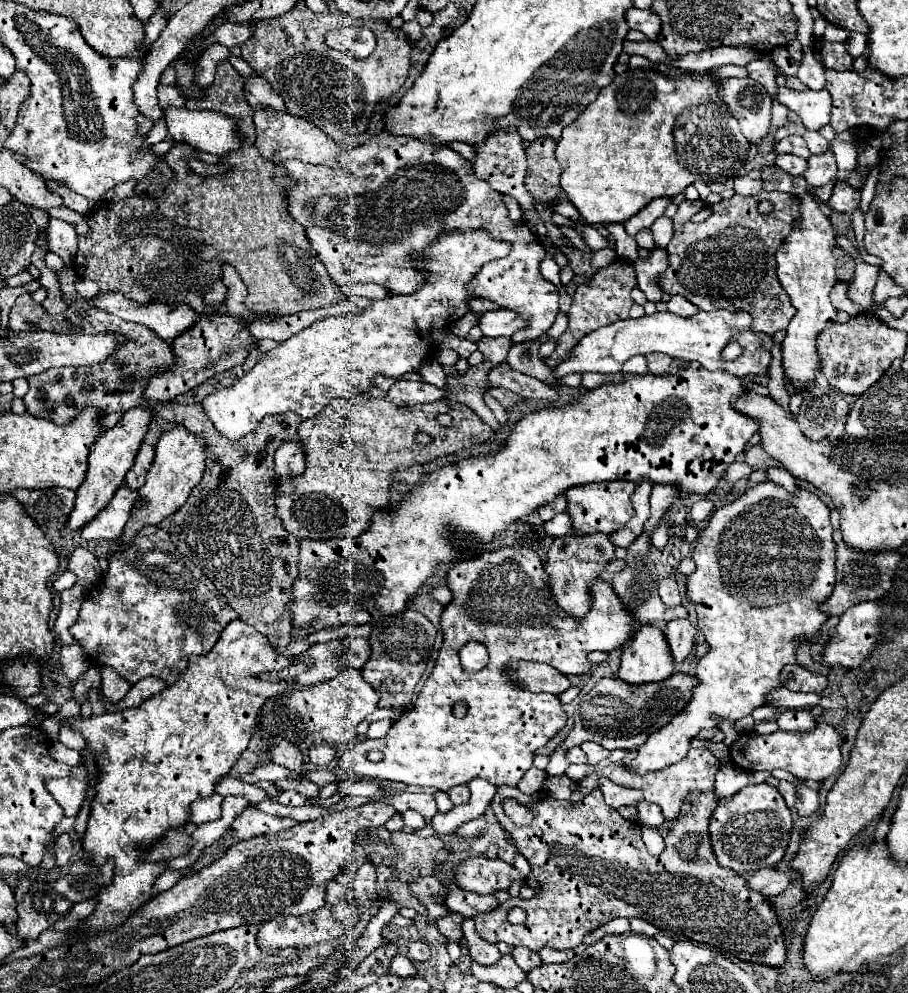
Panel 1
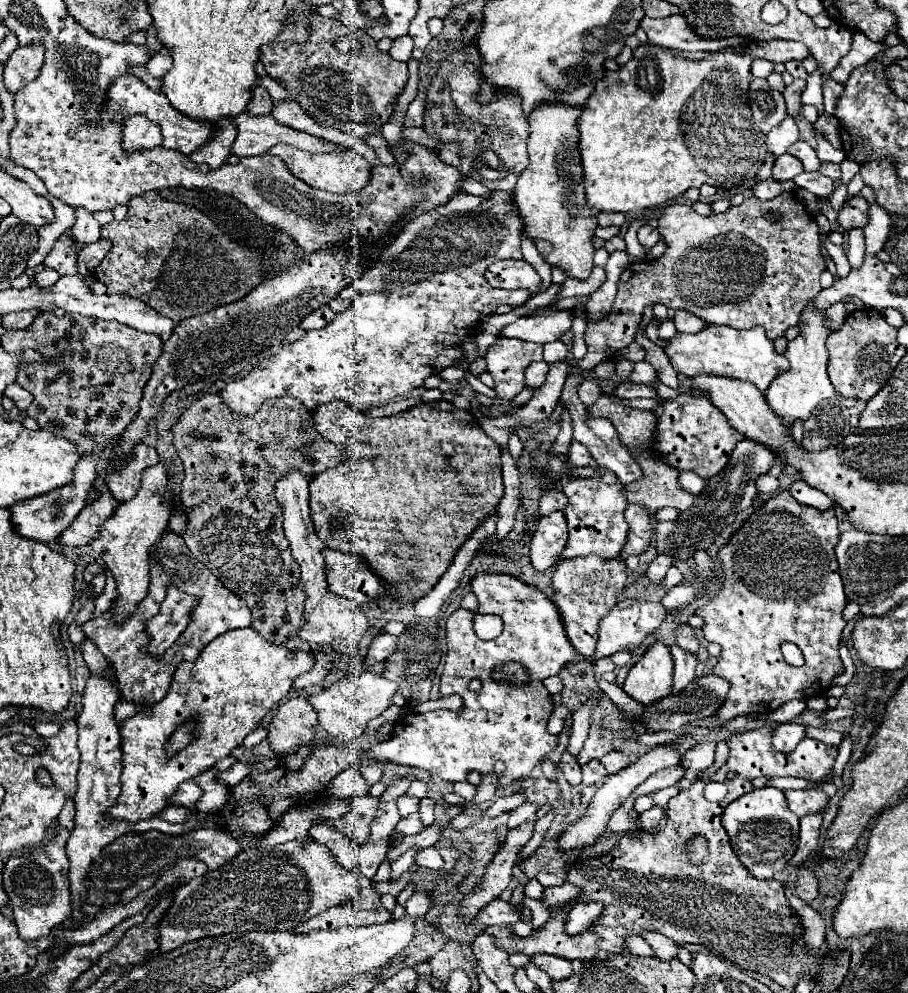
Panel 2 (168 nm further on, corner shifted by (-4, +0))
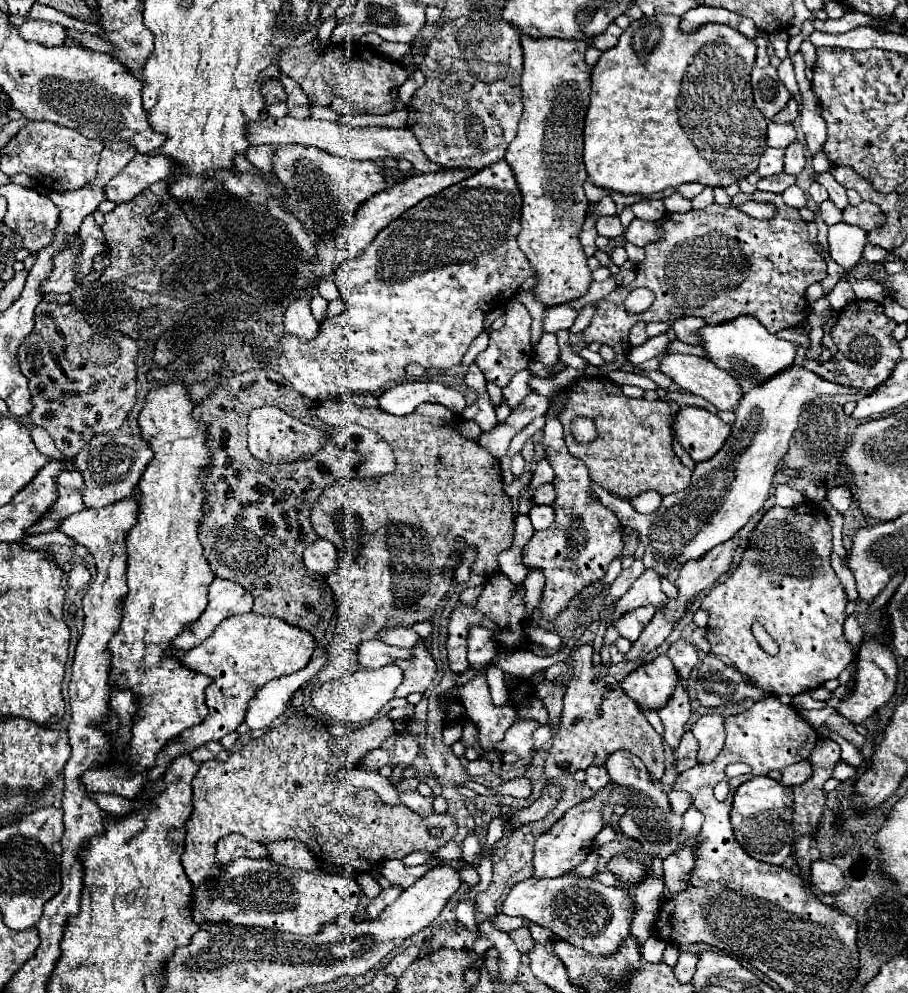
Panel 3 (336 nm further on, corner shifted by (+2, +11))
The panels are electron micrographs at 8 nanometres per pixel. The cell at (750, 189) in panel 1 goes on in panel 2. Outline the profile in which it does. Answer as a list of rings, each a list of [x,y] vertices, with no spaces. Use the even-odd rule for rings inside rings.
[[[772,178],[770,180],[764,180],[764,182],[758,182],[754,186],[754,196],[760,198],[760,200],[772,200],[784,192],[792,192],[794,190],[794,182],[792,180],[786,180],[786,182],[774,182]]]

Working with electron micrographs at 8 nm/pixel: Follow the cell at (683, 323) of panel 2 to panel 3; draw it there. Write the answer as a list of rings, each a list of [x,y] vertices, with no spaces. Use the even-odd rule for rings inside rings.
[[[684,317],[684,319],[676,319],[674,321],[674,333],[680,341],[696,345],[698,339],[698,329],[704,327],[704,319],[700,317]]]

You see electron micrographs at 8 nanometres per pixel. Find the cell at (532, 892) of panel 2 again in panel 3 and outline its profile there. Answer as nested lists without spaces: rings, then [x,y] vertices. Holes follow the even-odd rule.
[[[562,875],[556,879],[528,877],[512,887],[508,899],[502,903],[502,913],[544,925],[556,937],[586,949],[592,955],[608,955],[618,949],[622,939],[630,933],[634,911],[636,905],[628,889],[606,887],[578,875]]]

